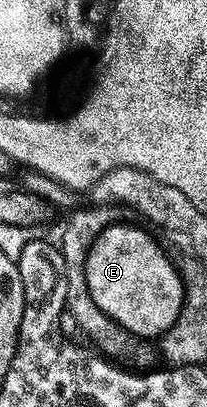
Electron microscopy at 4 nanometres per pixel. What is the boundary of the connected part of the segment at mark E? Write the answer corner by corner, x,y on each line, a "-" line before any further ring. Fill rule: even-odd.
120,223
110,225
105,231
97,235
89,255
85,259
85,279
89,287
89,295
93,303
105,315
109,315
121,327
129,332
136,333
144,339
159,339
164,333
173,327
177,315
183,306
183,280
179,278
179,272
175,270
175,262
170,256
163,254
163,249
143,229
135,225

